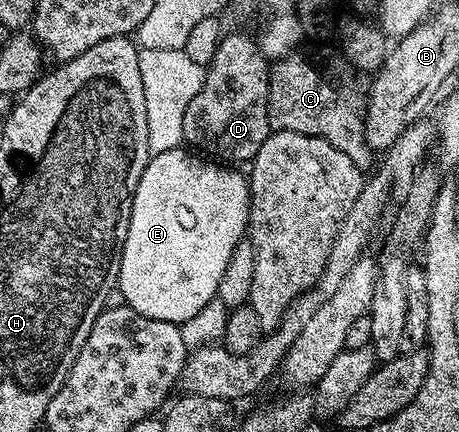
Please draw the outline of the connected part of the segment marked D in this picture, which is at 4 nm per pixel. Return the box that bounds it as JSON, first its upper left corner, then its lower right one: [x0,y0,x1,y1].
[182,31,270,162]

